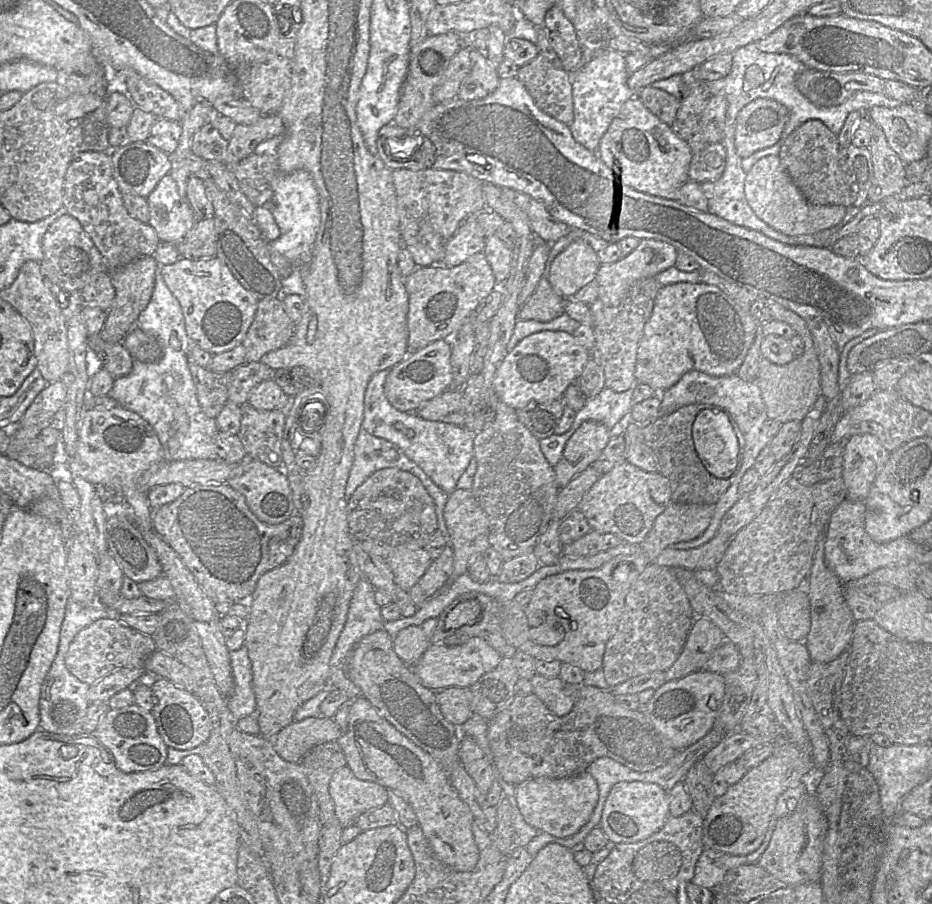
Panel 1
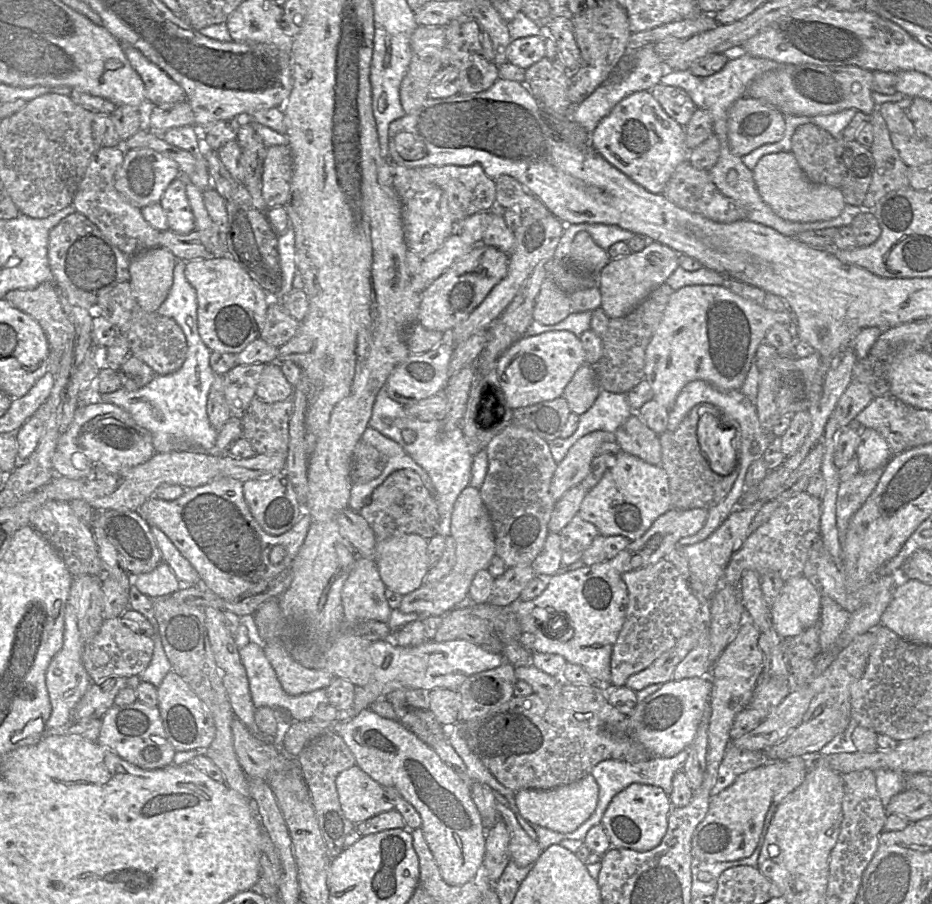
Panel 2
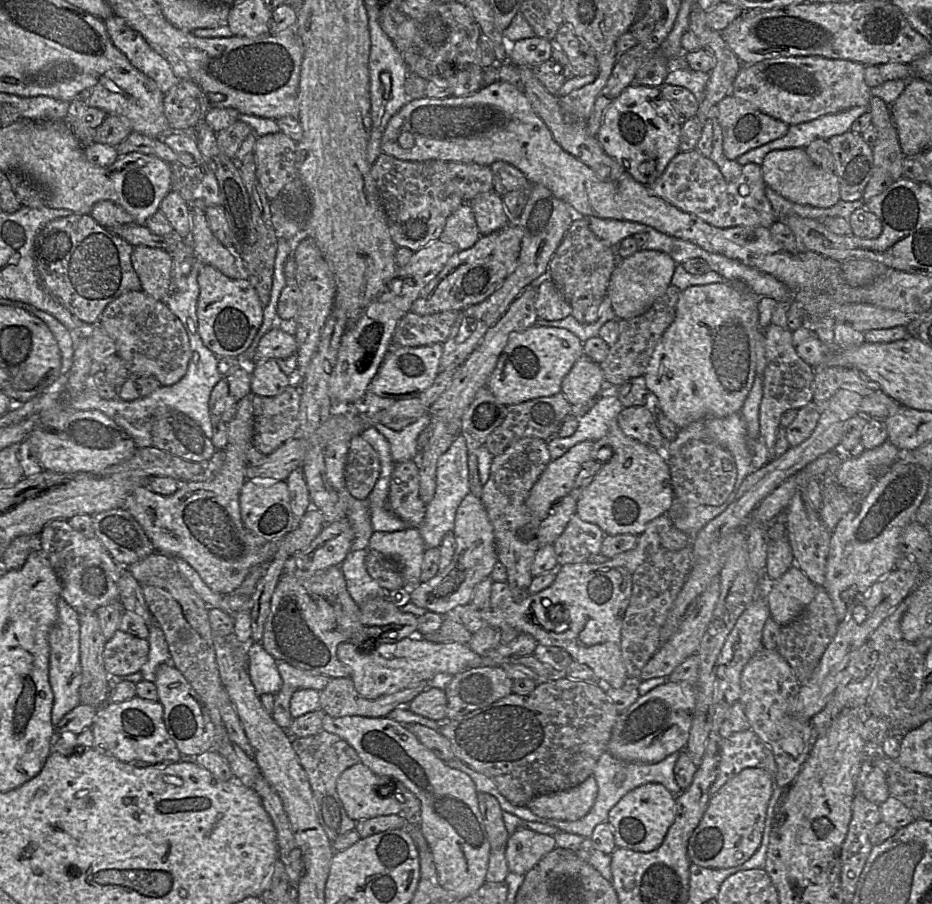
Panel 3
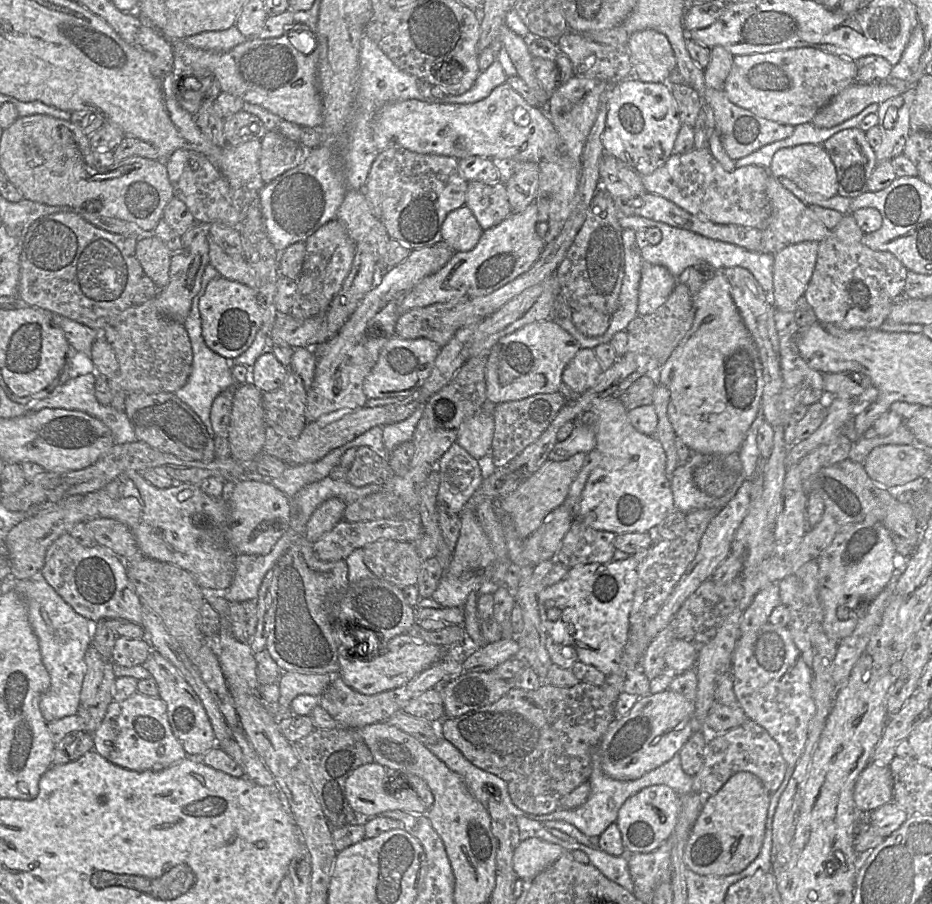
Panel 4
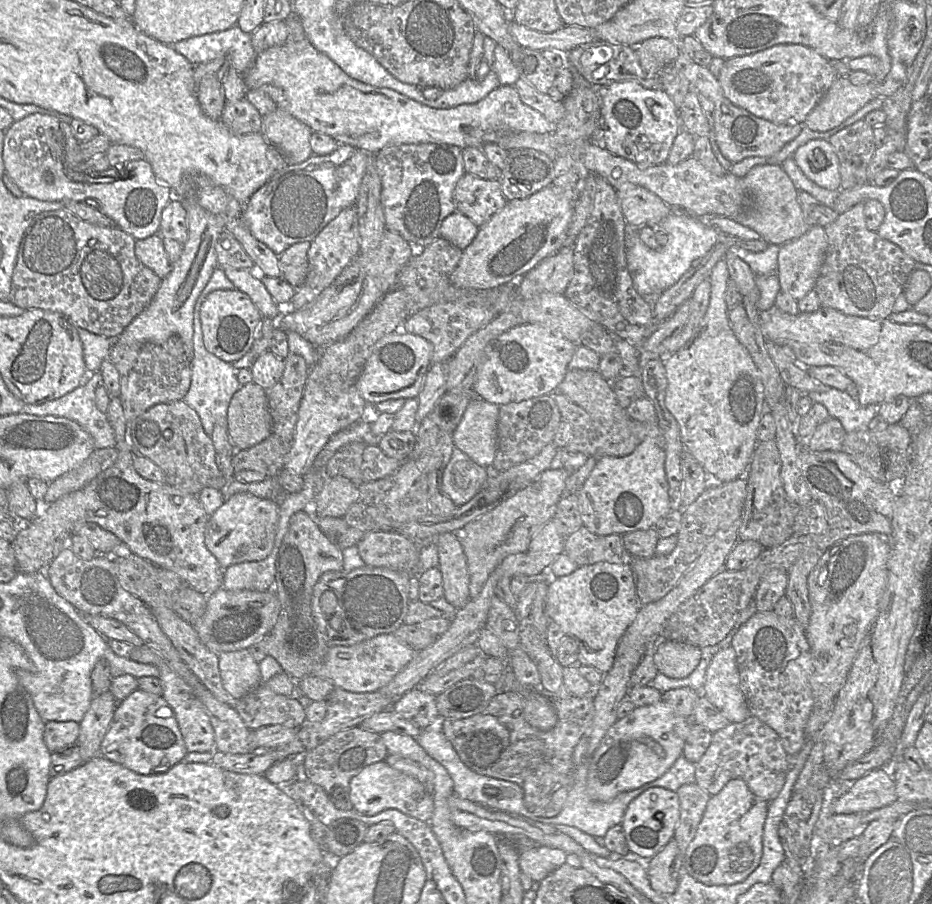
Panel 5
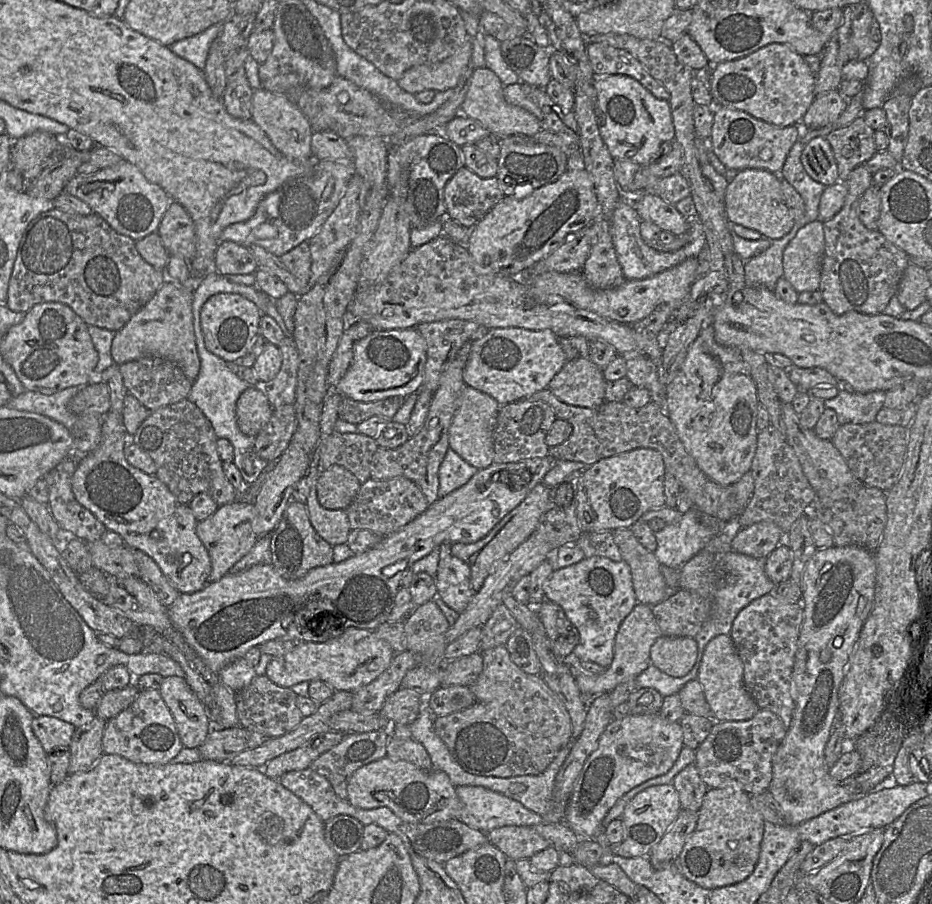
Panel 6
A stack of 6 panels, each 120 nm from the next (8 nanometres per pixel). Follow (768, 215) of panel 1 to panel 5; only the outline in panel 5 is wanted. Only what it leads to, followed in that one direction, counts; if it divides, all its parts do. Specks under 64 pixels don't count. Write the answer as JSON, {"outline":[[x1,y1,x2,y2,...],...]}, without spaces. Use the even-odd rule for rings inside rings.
{"outline":[[811,140,800,146,793,159,811,181,828,190,840,190,839,160,828,140]]}

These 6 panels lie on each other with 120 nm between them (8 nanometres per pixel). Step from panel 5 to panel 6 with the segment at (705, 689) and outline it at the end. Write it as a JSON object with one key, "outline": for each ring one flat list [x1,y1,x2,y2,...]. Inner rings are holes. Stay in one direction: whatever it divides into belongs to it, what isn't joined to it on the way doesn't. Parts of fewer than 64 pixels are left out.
{"outline":[[719,635,706,646,697,679,701,683,706,700,718,721,745,721,751,719,759,706,748,693,743,681,744,666,730,635]]}

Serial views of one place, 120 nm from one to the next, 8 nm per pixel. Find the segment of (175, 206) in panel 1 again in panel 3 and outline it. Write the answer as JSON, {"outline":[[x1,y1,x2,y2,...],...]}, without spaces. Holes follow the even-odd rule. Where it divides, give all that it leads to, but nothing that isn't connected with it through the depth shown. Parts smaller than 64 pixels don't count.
{"outline":[[171,189,165,195,160,202,159,211,166,217,175,235,181,239,190,238,190,207,177,191]]}

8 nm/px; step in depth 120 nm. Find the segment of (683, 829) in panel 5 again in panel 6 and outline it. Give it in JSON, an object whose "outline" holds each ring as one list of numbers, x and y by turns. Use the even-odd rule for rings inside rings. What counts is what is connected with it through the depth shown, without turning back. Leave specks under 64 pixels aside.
{"outline":[[695,763,681,770,672,784,678,792,681,809,698,812,708,787,701,779]]}

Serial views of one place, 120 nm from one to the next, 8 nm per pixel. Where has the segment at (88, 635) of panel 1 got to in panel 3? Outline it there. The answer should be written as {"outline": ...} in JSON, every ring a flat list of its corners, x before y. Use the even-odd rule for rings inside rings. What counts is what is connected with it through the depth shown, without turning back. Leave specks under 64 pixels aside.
{"outline":[[117,630,106,641,103,651,104,667,110,676,125,676,141,670,149,654,147,639]]}

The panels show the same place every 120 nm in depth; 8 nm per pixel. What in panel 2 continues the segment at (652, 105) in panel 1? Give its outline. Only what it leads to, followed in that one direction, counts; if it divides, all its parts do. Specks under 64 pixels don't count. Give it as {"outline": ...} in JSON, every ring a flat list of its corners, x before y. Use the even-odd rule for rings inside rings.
{"outline":[[657,84,650,89,652,96,660,103,664,111,678,124,685,127,697,106,685,90]]}

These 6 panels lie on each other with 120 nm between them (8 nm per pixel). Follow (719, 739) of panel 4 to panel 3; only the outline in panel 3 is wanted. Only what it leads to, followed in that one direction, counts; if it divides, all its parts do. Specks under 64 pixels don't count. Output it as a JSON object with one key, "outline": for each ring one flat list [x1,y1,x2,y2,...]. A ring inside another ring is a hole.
{"outline":[[751,728,746,731,733,733,729,737,722,739,720,744,720,762,718,774,715,781,709,788,710,797,716,794,728,780,746,768,764,769,774,778,775,782,777,764,774,758,774,754,770,747,765,742,763,742]]}

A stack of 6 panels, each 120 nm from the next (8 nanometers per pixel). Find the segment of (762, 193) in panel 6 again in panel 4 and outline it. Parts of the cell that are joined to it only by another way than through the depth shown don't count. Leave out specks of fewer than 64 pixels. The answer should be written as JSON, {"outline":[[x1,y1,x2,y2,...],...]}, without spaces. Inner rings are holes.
{"outline":[[769,174,766,185,771,207,768,226,780,241,786,245,804,241,820,243,829,237,831,230,819,221,809,206,785,188,779,178]]}

